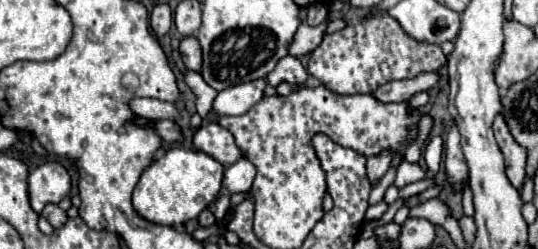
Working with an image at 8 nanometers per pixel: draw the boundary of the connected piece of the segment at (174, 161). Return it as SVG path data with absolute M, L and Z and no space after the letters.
M182 146L170 148L142 172L132 194L132 206L152 224L184 224L198 218L198 214L216 200L216 194L222 186L222 174L224 166L212 156Z

